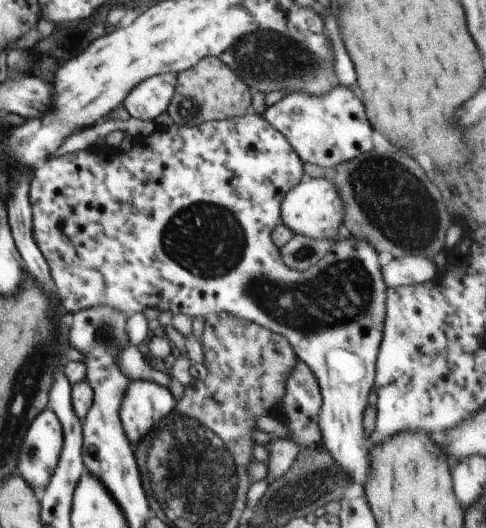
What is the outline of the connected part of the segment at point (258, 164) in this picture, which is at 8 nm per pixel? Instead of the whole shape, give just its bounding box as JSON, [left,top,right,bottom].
[30,111,387,487]

